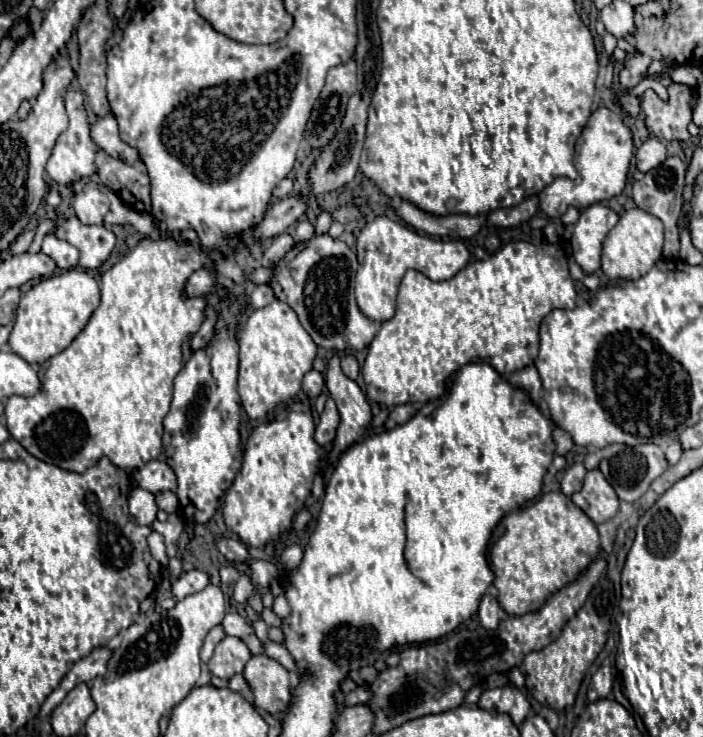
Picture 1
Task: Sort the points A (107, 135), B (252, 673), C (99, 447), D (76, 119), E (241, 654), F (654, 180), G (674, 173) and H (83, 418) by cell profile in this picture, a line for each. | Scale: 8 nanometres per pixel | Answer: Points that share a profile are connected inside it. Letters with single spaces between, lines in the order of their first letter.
A
B
C H
D
E
F G

